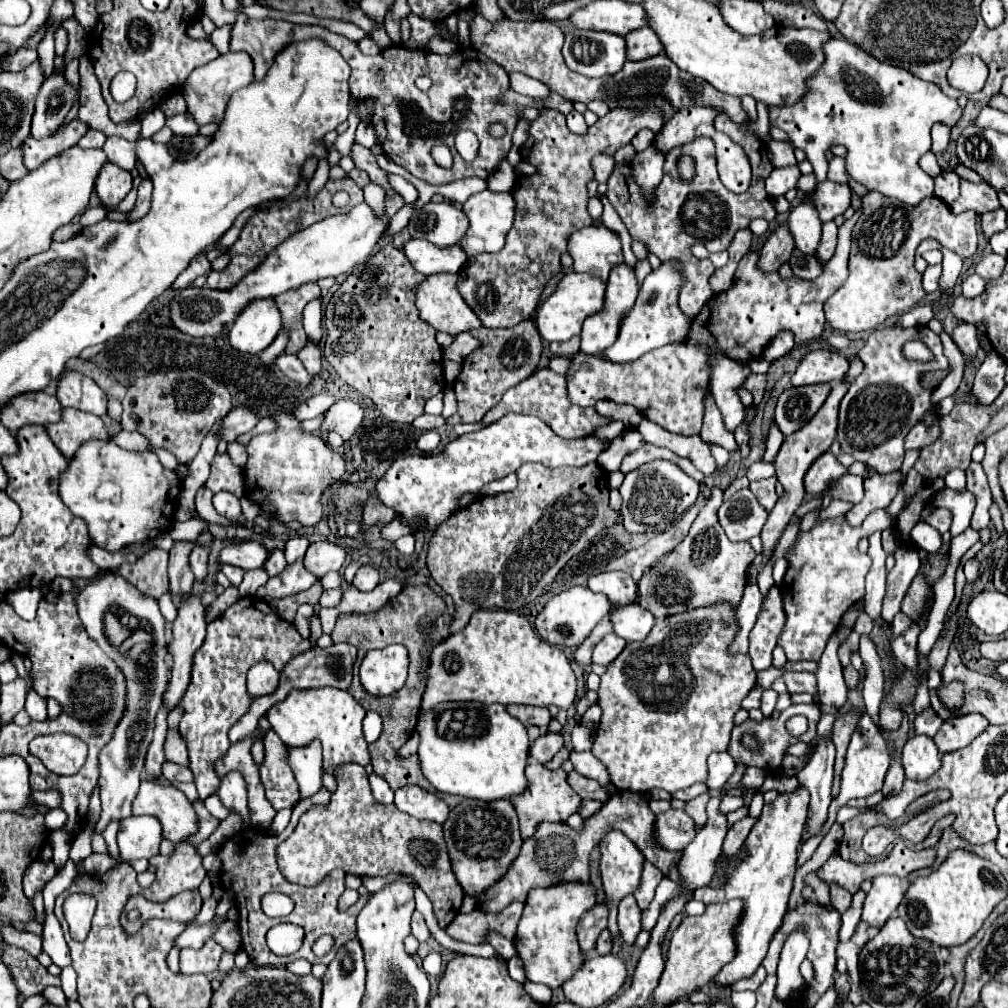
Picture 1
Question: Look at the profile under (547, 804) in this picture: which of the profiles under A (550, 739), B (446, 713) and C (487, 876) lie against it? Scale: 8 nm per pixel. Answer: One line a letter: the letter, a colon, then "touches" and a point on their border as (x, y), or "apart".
A: touches (537, 762)
B: touches (525, 779)
C: touches (517, 817)

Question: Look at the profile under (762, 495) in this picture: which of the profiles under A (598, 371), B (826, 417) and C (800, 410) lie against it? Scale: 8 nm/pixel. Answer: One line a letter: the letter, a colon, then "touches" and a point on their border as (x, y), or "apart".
A: apart
B: touches (774, 505)
C: apart

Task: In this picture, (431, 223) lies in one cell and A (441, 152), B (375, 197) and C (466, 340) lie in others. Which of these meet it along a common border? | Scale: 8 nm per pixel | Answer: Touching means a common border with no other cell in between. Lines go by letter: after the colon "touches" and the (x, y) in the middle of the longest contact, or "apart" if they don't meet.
A: apart
B: apart
C: apart

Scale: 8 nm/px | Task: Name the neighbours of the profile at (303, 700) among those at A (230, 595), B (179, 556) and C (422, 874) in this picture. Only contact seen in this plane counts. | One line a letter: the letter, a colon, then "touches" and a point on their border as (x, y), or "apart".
A: apart
B: apart
C: touches (348, 762)

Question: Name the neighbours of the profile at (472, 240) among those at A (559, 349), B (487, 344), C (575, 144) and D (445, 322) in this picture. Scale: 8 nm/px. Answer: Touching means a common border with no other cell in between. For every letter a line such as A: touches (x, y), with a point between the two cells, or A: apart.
A: apart
B: apart
C: touches (507, 232)
D: apart

